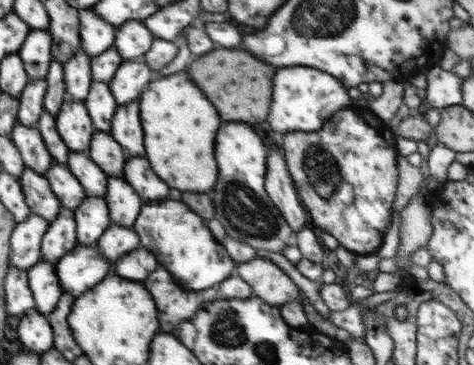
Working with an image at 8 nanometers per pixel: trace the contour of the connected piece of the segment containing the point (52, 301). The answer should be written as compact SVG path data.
M42 260L30 268L28 276L35 298L34 310L46 315L53 313L65 292L58 276L56 262Z

